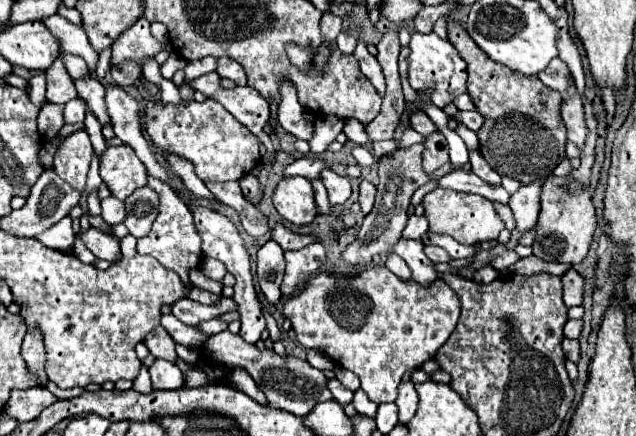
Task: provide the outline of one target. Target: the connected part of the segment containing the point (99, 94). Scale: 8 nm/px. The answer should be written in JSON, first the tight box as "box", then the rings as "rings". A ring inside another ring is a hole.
{"box":[75,77,111,127],"rings":[[[91,77],[75,81],[75,87],[77,87],[79,97],[91,109],[91,113],[95,113],[95,117],[101,121],[101,127],[109,125],[111,119],[109,119],[107,105],[105,105],[105,87],[97,79],[91,79]]]}

